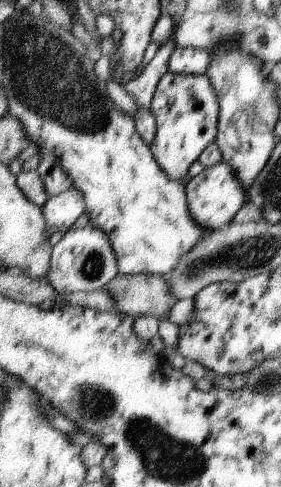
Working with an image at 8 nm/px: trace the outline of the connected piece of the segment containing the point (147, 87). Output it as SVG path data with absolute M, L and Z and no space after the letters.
M172 30L170 36L162 41L156 56L149 62L145 70L137 78L124 85L124 90L133 98L138 108L150 111L158 82L162 80L164 74L169 72L169 59L176 47L176 34Z

